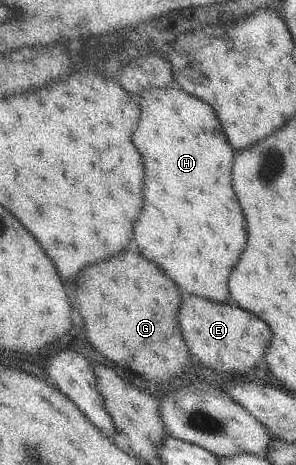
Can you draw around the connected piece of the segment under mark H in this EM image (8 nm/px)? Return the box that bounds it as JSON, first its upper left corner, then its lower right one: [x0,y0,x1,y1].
[135,88,249,302]

